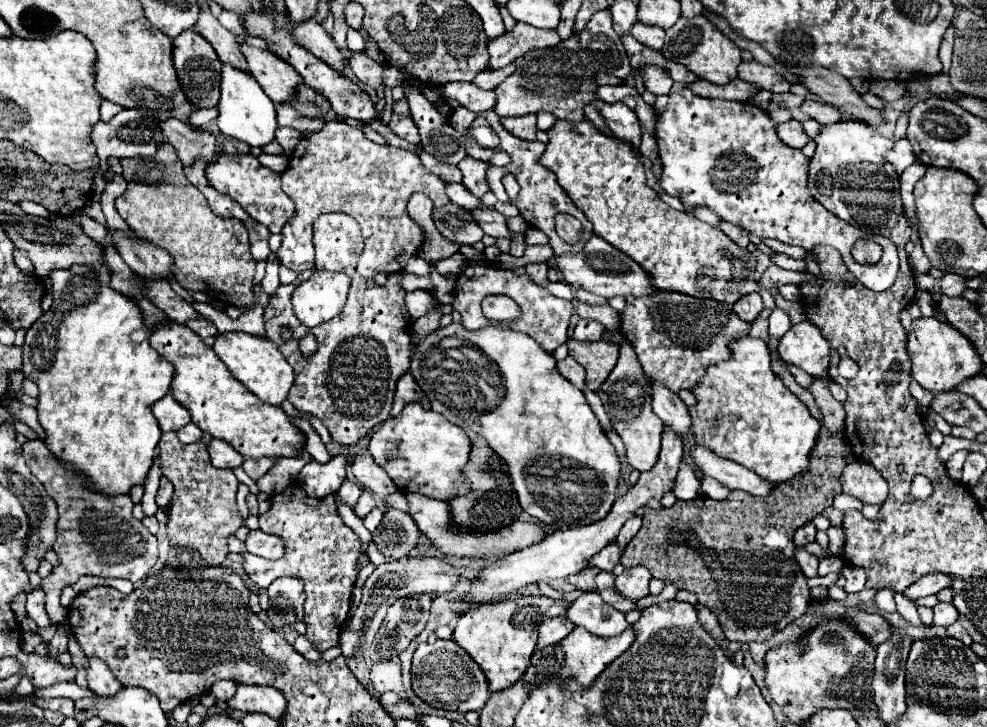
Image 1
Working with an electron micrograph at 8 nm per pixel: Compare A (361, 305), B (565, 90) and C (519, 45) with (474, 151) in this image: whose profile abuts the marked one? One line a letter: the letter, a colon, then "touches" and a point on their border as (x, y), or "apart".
A: apart
B: touches (496, 114)
C: apart

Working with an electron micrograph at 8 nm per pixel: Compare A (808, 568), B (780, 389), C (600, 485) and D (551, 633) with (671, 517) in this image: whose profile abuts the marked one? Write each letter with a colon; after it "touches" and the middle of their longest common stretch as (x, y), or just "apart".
A: touches (798, 564)
B: touches (809, 463)
C: apart
D: apart

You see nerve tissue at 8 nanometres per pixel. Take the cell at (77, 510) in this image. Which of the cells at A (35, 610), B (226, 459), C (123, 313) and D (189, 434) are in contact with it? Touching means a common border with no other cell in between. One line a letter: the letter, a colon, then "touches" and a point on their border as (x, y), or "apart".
A: touches (47, 611)
B: apart
C: touches (81, 472)
D: apart

